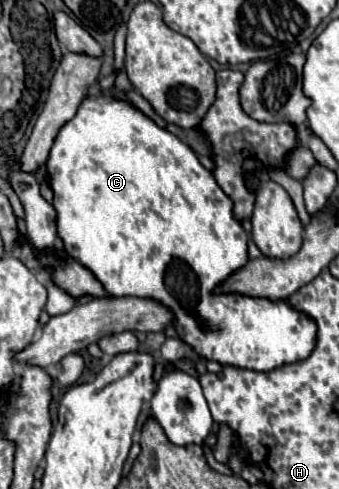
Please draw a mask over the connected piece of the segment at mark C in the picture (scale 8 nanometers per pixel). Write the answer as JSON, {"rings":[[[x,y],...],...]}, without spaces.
{"rings":[[[86,95],[76,111],[76,115],[58,131],[54,145],[50,149],[48,161],[48,181],[54,191],[54,209],[56,209],[56,229],[58,235],[64,243],[64,249],[70,257],[80,261],[84,267],[88,267],[98,281],[104,285],[104,289],[114,295],[114,297],[150,297],[166,307],[172,309],[174,313],[174,327],[184,343],[188,343],[200,357],[206,361],[218,361],[220,365],[232,365],[232,367],[242,367],[242,369],[252,369],[252,371],[272,371],[276,367],[282,367],[286,363],[302,361],[306,359],[316,343],[316,323],[306,317],[304,313],[298,313],[292,309],[284,299],[282,301],[270,301],[270,299],[254,299],[254,297],[244,297],[244,295],[214,295],[214,287],[220,285],[232,271],[238,271],[248,263],[248,235],[244,233],[240,221],[232,215],[232,201],[224,191],[218,187],[214,175],[202,167],[194,151],[182,143],[176,135],[166,131],[164,127],[158,127],[150,117],[146,117],[140,109],[130,105],[128,101],[106,97],[106,95]]]}

